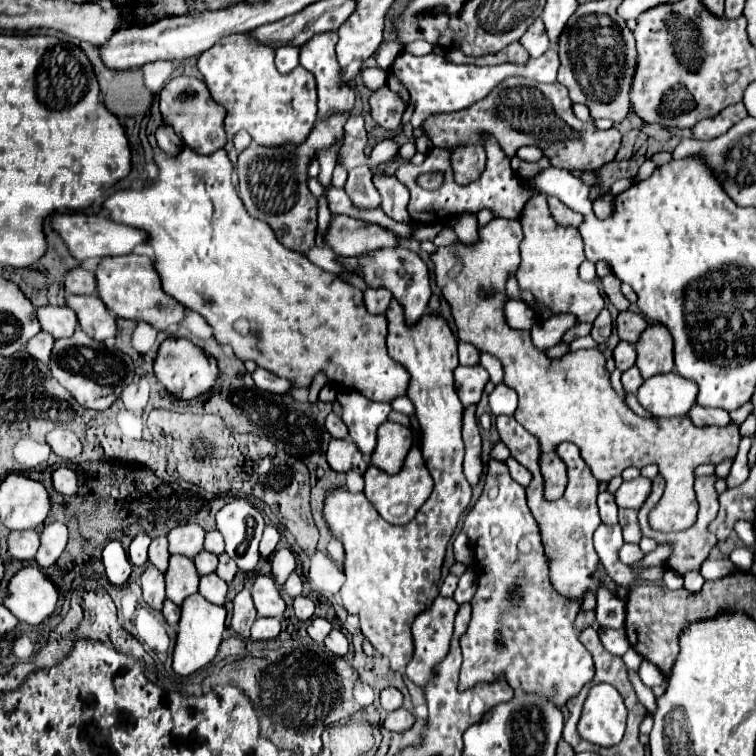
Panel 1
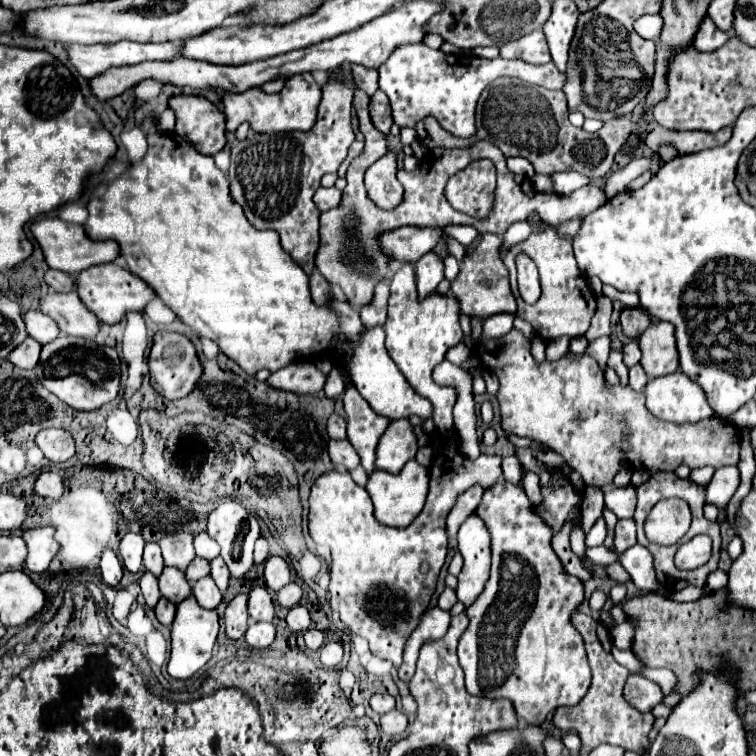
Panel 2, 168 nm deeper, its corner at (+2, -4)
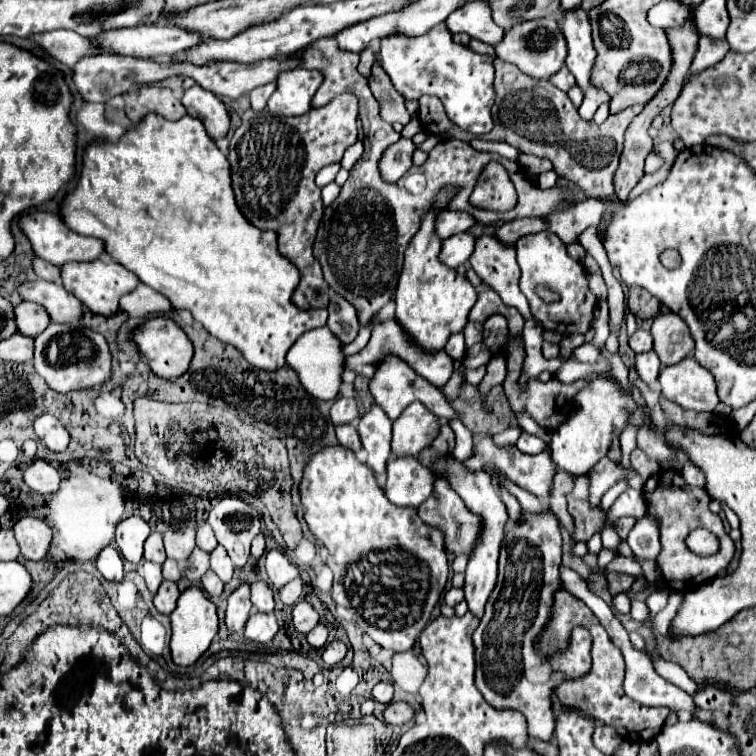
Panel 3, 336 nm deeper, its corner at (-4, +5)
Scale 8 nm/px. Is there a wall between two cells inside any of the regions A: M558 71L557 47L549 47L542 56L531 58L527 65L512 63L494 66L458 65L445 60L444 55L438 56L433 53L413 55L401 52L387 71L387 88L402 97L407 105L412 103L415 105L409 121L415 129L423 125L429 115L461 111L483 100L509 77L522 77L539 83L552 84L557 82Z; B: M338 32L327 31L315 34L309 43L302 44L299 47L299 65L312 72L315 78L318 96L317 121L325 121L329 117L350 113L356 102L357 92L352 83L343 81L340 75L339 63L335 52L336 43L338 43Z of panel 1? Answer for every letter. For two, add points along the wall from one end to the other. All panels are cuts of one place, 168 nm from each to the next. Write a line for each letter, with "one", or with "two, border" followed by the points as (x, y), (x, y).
A: one
B: one

